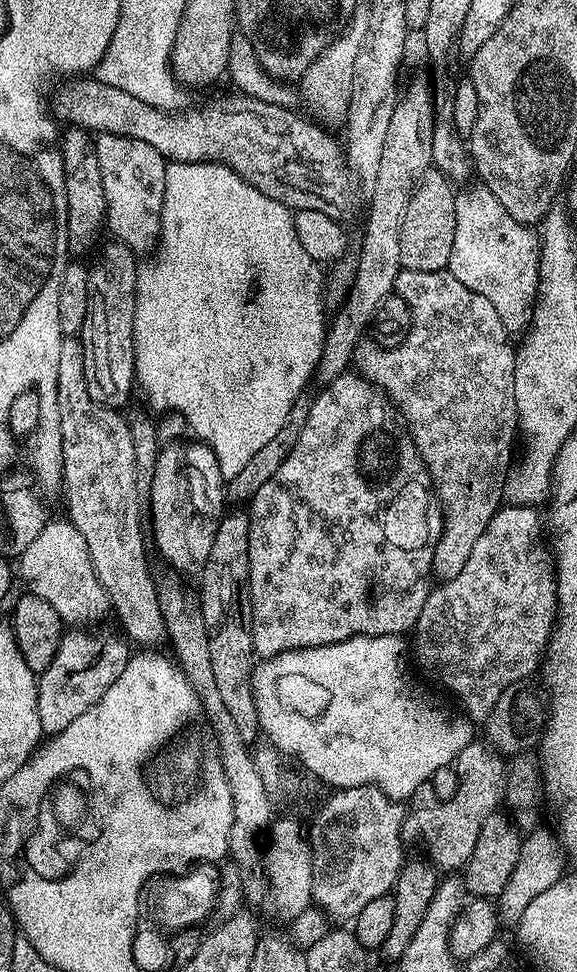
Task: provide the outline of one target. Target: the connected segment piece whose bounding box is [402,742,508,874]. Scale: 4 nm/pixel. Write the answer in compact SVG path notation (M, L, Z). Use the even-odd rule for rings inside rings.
M484 742L468 744L451 764L451 772L452 776L447 771L438 772L428 783L418 786L407 805L402 833L405 841L417 840L428 851L427 859L444 874L455 873L467 864L482 822L501 807L508 786L505 757Z

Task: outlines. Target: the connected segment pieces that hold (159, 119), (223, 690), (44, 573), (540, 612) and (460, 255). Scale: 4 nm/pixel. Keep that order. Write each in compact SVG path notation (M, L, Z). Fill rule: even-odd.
M76 78L67 79L63 81L54 92L54 96L50 98L48 108L52 113L53 117L60 122L66 121L66 124L71 124L77 127L81 127L90 132L106 132L118 134L122 137L138 138L139 140L145 140L150 146L154 146L154 150L158 150L158 154L162 154L165 161L168 162L179 162L182 164L195 164L197 162L203 162L206 160L214 160L221 164L225 164L227 168L233 168L239 176L246 182L250 182L250 186L254 186L259 192L266 198L274 198L274 202L282 202L287 208L293 209L296 212L302 210L319 210L321 214L327 216L335 216L337 218L345 218L344 216L352 216L356 212L356 207L361 207L362 196L356 193L356 187L358 187L358 181L352 174L352 169L348 166L346 159L346 152L343 147L340 148L336 145L336 140L331 136L330 133L322 130L308 119L300 116L295 109L286 108L282 106L274 106L273 103L262 102L260 99L252 99L249 96L241 96L239 94L231 94L226 98L222 98L202 110L182 110L179 112L171 113L164 112L160 108L149 106L146 102L139 101L138 98L134 98L132 94L127 94L126 91L120 90L117 87L104 84L100 80L95 78Z
M225 511L218 522L218 530L214 534L214 542L210 545L210 554L206 558L204 567L198 573L200 579L200 596L198 607L202 614L202 622L206 626L206 638L210 646L210 666L214 666L214 686L222 697L226 706L226 714L230 714L234 726L238 726L238 734L245 742L252 742L255 736L261 735L258 722L258 708L254 706L252 697L252 669L254 667L254 653L252 650L252 599L248 589L248 575L250 574L250 522L247 511Z
M67 518L49 519L42 534L38 534L38 538L26 546L26 550L18 557L18 580L25 584L23 587L27 591L38 598L46 598L46 602L58 610L65 625L88 626L91 620L107 612L109 615L108 595L106 590L102 590L102 582L98 582L98 574L94 574L94 566L86 550L86 538L78 534L76 527Z
M517 504L500 507L486 530L482 530L482 538L474 542L466 566L454 578L433 587L416 619L414 660L446 691L456 695L463 715L473 722L487 721L498 698L513 687L511 684L526 679L541 667L556 628L556 561L553 549L540 541L540 516L536 512L539 511L535 507Z
M484 185L456 193L454 246L450 249L447 272L462 286L486 298L498 313L510 336L527 331L536 304L540 239L537 231L512 218L498 198Z

